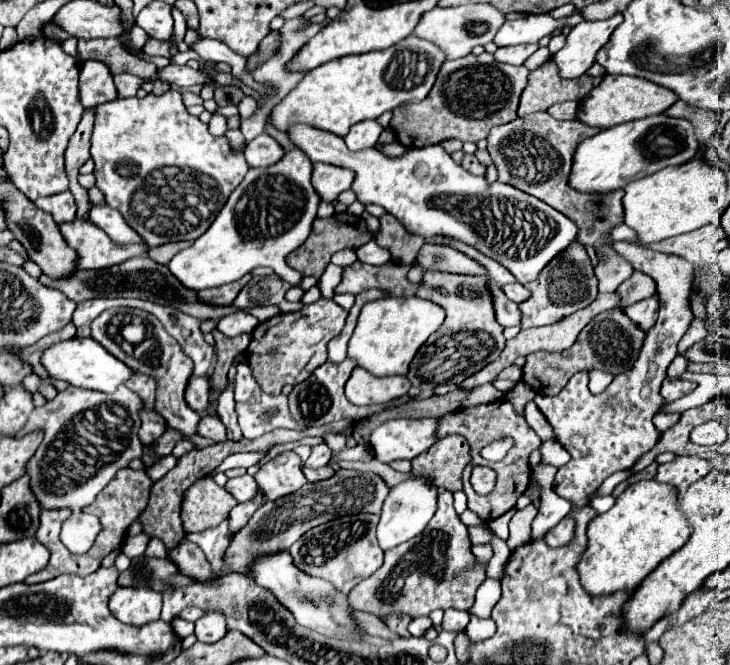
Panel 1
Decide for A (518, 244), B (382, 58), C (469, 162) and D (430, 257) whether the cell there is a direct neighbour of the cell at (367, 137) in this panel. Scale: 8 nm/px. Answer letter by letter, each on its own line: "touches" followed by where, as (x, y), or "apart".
A: touches (356, 150)
B: touches (358, 122)
C: apart
D: apart

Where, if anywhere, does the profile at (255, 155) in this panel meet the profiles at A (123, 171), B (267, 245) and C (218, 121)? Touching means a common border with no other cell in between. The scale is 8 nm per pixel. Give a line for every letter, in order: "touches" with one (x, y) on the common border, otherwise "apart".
A: touches (245, 159)
B: touches (268, 165)
C: apart

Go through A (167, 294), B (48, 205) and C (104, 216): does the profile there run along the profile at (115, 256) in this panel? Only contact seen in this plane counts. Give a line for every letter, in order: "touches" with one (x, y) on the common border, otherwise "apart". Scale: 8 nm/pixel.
A: touches (113, 264)
B: touches (67, 221)
C: touches (111, 238)

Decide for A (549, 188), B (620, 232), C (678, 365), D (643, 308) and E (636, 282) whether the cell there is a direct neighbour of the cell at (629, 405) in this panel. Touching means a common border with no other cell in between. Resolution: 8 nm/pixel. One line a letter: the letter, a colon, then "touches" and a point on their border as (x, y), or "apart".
A: touches (621, 256)
B: touches (626, 240)
C: touches (669, 365)
D: touches (656, 313)
E: touches (649, 277)

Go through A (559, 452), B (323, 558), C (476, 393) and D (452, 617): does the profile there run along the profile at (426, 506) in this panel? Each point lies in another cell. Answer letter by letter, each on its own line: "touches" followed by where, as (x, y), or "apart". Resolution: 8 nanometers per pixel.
A: apart
B: touches (376, 535)
C: apart
D: apart

